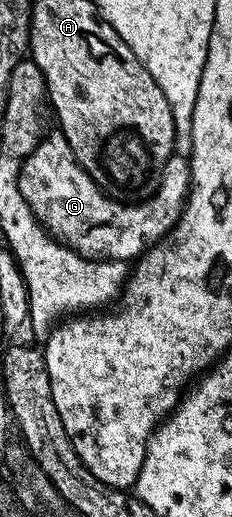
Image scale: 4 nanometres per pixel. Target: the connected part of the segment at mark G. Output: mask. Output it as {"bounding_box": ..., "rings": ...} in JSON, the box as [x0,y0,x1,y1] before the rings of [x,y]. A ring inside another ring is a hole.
{"bounding_box":[16,133,192,260],"rings":[[[52,133],[37,142],[20,162],[16,183],[32,215],[53,238],[85,258],[135,260],[157,241],[158,235],[167,234],[175,226],[192,185],[192,173],[185,155],[172,153],[164,165],[158,188],[149,198],[139,204],[125,205],[101,190],[100,185],[82,169],[63,134]]]}

